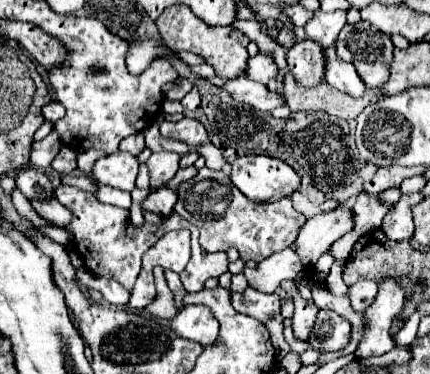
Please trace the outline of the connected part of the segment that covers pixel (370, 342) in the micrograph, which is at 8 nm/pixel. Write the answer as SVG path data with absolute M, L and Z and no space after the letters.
M392 279L383 280L378 285L374 304L366 310L368 330L358 350L354 352L358 358L382 356L396 346L394 340L390 338L390 326L394 318L400 314L402 304L404 304L402 288L398 288L398 284L392 284Z

